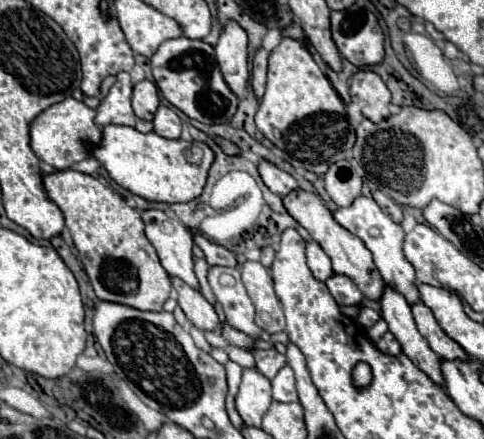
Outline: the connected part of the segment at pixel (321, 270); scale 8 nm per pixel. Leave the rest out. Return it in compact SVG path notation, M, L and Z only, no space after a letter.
M314 240L306 242L306 260L308 260L308 266L310 266L316 280L324 282L326 278L330 278L334 274L332 266L330 266L330 258L320 248L320 244L316 244Z

